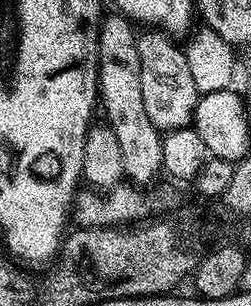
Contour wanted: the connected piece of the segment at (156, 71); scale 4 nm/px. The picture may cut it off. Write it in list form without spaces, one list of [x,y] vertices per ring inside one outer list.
[[[161,31],[142,32],[137,41],[143,104],[150,123],[161,133],[188,128],[192,124],[193,110],[199,96],[186,52],[172,41],[174,40],[168,34]]]

